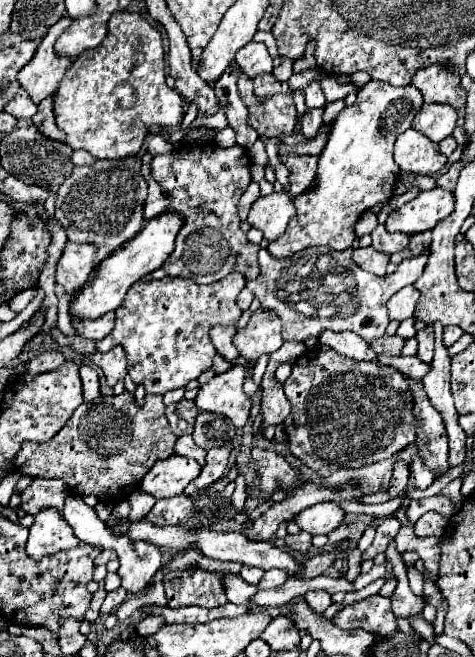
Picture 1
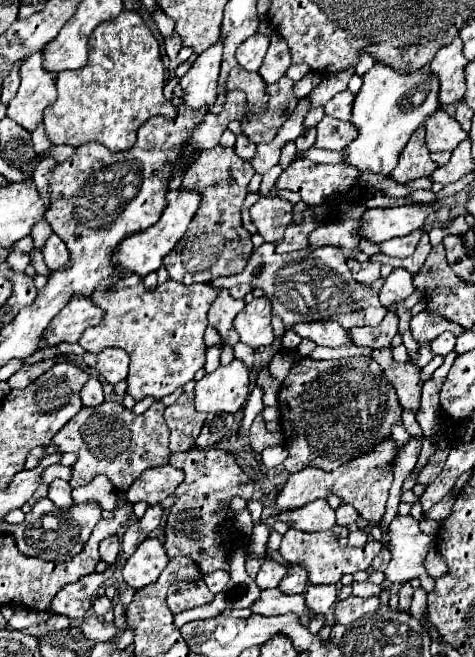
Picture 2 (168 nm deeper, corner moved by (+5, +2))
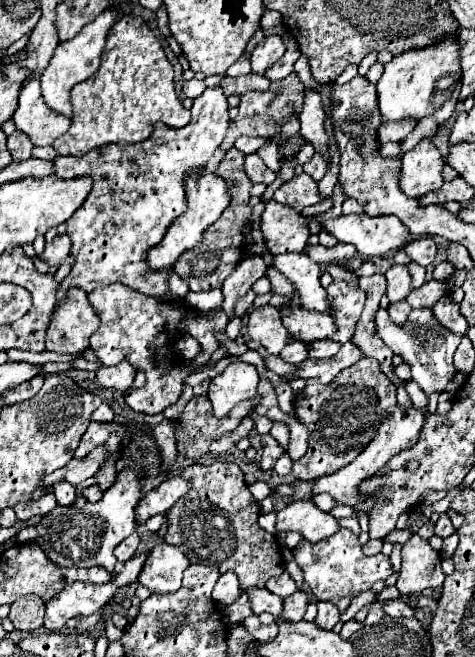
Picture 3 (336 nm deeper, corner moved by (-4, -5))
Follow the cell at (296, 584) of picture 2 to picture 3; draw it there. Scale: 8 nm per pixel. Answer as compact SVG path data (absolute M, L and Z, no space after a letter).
M298 589L292 597L284 599L282 619L286 619L286 621L300 621L304 617L304 613L306 613L308 601L310 601L310 595L306 591Z

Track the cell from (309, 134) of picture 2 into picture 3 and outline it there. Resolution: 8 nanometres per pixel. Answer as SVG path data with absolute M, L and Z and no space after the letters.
M314 153L314 157L312 157L308 163L304 163L304 171L306 171L312 179L320 181L320 179L324 177L324 173L326 173L326 159L324 159L324 155Z

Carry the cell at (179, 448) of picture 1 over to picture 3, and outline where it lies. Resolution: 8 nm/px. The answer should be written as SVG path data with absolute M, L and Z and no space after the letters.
M212 463L212 465L188 465L182 471L182 477L192 481L192 489L188 495L178 499L174 507L168 511L168 531L164 539L180 547L182 553L190 559L190 563L200 563L200 565L214 565L218 567L220 573L234 571L240 579L240 589L248 591L248 587L264 587L264 583L270 577L276 577L284 571L284 559L282 551L278 545L278 539L272 533L266 533L258 525L258 515L260 515L260 505L258 501L250 495L246 479L242 469L236 463Z

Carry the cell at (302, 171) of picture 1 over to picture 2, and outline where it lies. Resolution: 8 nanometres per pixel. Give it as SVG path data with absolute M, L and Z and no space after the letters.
M295 160L281 172L275 190L291 190L301 194L307 206L325 204L339 192L357 184L359 170L351 164L315 164L311 160Z

